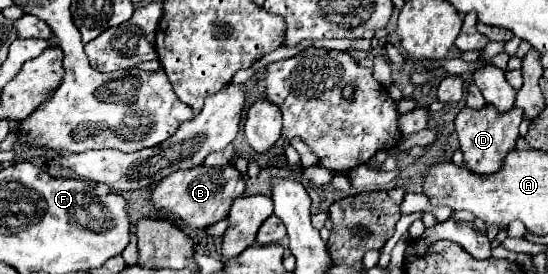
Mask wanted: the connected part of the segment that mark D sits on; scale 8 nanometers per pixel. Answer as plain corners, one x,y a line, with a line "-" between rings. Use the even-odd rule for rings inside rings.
489,105
487,109
481,109
481,111
473,111
469,107
459,111
459,115
455,117
455,129
459,135
459,143
461,143
467,169
477,175
497,173
503,167
505,155
513,151
517,145
521,119
523,119
523,113
519,113
517,107
511,113
503,113
503,117
499,117
499,113
495,113
495,109
491,109

